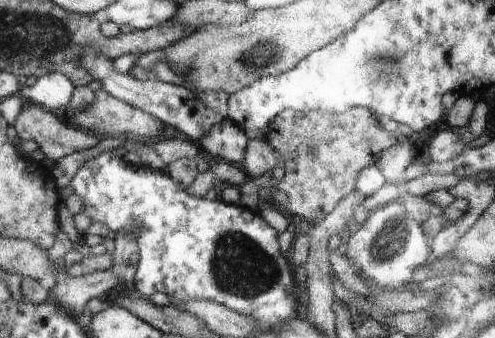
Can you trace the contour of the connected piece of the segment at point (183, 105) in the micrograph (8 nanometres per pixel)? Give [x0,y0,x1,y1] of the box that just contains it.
[82,51,229,141]

